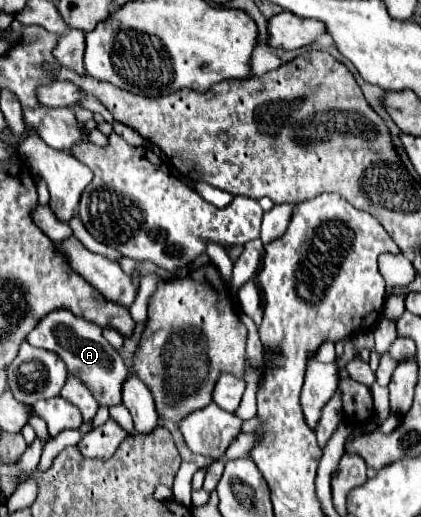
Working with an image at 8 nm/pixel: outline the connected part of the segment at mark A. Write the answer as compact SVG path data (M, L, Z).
M60 308L60 310L52 310L44 318L40 318L38 324L34 326L34 330L28 334L26 342L30 342L32 346L38 346L38 348L58 352L68 366L68 374L74 372L74 376L82 376L82 380L86 380L86 386L94 392L94 396L98 396L100 406L102 404L106 404L106 406L120 404L122 380L126 380L128 368L126 368L124 360L120 358L120 354L102 336L102 328L98 328L98 324L82 320L74 314L70 314L66 308Z

